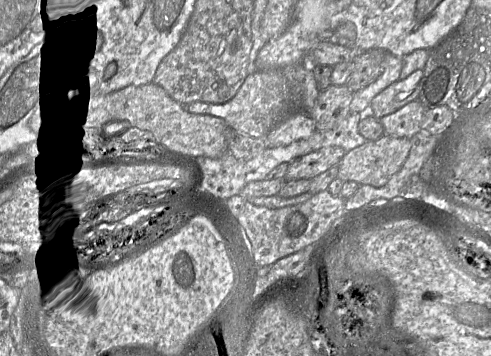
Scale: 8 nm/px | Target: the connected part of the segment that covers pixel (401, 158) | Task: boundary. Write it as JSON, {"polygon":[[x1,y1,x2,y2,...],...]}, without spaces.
{"polygon":[[383,135,375,141,367,140,364,144,345,153,338,164,338,178,354,181,360,185,384,186,403,166,411,149,409,138]]}

